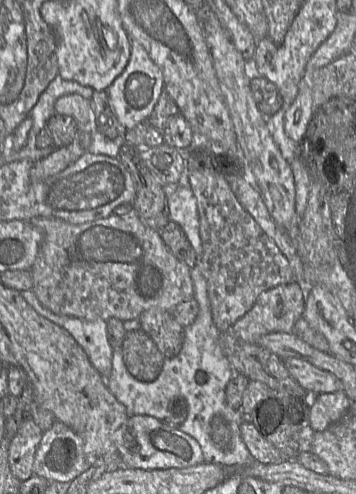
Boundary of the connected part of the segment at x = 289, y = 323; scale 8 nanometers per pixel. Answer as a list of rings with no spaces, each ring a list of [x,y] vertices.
[[[293,281],[268,289],[260,294],[252,308],[230,328],[231,333],[246,343],[257,343],[263,335],[273,332],[292,333],[296,322],[303,317],[306,287]]]

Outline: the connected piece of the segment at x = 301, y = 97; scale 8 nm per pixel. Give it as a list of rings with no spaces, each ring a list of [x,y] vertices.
[[[311,82],[299,84],[299,91],[291,106],[285,111],[285,133],[296,141],[304,141],[312,117],[313,95]]]

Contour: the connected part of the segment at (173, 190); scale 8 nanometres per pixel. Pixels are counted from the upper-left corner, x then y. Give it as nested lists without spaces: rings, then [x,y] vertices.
[[[164,185],[168,186],[167,201],[169,218],[181,226],[196,255],[202,255],[202,242],[200,238],[200,219],[197,200],[190,185]]]

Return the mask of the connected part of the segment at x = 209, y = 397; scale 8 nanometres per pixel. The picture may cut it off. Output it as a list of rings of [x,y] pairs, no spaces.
[[[198,263],[191,269],[191,278],[199,313],[191,325],[184,327],[184,342],[178,355],[166,358],[158,378],[150,384],[143,384],[126,371],[121,350],[116,348],[113,350],[112,371],[106,379],[106,384],[130,415],[149,415],[161,421],[167,417],[167,408],[173,398],[185,398],[188,403],[188,415],[179,426],[179,431],[190,435],[199,443],[204,462],[225,467],[242,467],[256,460],[240,433],[241,423],[246,417],[241,410],[229,406],[226,400],[226,386],[239,373],[220,347],[221,332],[213,322],[207,282]]]

